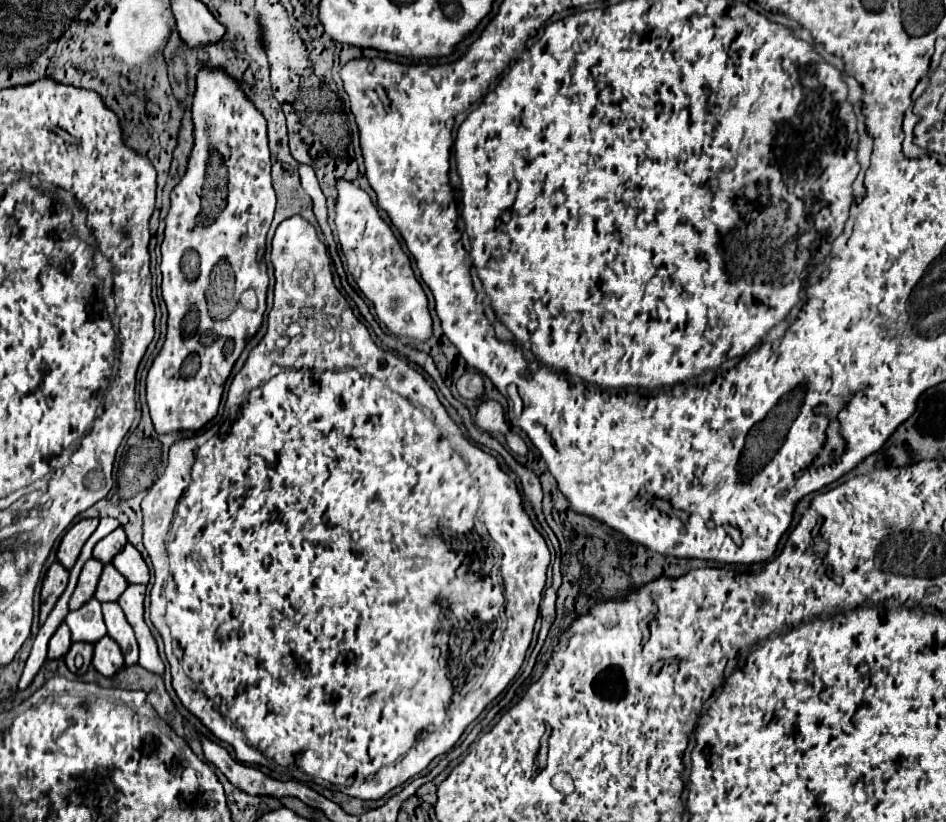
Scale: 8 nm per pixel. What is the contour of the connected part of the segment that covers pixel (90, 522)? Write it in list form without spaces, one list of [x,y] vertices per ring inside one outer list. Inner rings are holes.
[[[84,518],[80,520],[78,524],[74,524],[66,536],[62,538],[60,542],[60,548],[58,548],[58,560],[70,570],[74,564],[76,564],[76,558],[84,546],[84,542],[92,536],[92,532],[96,530],[98,526],[98,518]]]

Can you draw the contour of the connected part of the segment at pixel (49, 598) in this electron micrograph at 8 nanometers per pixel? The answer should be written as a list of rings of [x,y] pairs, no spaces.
[[[54,562],[50,566],[50,570],[46,572],[46,578],[42,582],[42,604],[40,604],[40,624],[48,618],[48,614],[52,612],[54,604],[58,602],[60,594],[66,590],[68,584],[68,576],[70,572],[60,566],[60,562]]]

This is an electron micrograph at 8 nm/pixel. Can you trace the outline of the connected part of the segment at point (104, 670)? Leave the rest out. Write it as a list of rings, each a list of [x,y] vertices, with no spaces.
[[[104,636],[100,638],[100,642],[96,642],[92,664],[102,676],[114,676],[124,666],[120,648],[116,646],[116,642],[112,642],[112,638]]]

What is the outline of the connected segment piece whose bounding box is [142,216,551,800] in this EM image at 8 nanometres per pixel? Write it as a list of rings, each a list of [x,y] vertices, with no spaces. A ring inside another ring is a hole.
[[[292,216],[292,218],[286,218],[286,222],[280,222],[280,226],[276,228],[274,240],[272,240],[270,262],[274,266],[276,284],[274,284],[274,304],[272,304],[272,310],[268,314],[268,330],[266,330],[266,336],[260,340],[260,344],[256,348],[252,348],[252,352],[248,354],[244,366],[240,368],[240,372],[232,380],[228,402],[226,402],[226,408],[224,408],[224,422],[212,426],[206,432],[194,434],[192,438],[180,438],[178,442],[174,442],[172,448],[170,448],[170,454],[168,454],[168,464],[166,464],[164,474],[156,480],[156,484],[150,488],[148,496],[142,500],[142,512],[144,512],[144,546],[146,546],[146,550],[148,550],[150,558],[152,558],[154,572],[156,572],[156,582],[154,582],[152,592],[150,592],[150,618],[152,618],[152,624],[156,626],[156,630],[160,632],[160,636],[164,640],[166,658],[168,658],[168,664],[170,664],[170,670],[172,670],[172,684],[174,684],[174,690],[176,690],[180,702],[196,718],[200,718],[202,724],[218,740],[228,742],[234,748],[236,758],[240,762],[244,762],[244,764],[260,764],[260,758],[266,758],[266,760],[274,760],[280,766],[292,766],[294,764],[298,770],[302,770],[308,776],[318,776],[318,778],[324,778],[324,780],[328,780],[328,782],[332,782],[336,786],[342,786],[340,790],[344,794],[356,796],[360,800],[380,800],[392,788],[402,786],[406,780],[410,780],[412,776],[416,776],[424,768],[428,768],[428,764],[436,756],[450,752],[452,746],[462,736],[462,732],[466,730],[466,726],[470,722],[474,722],[480,716],[480,712],[498,694],[504,692],[506,687],[514,680],[514,676],[517,676],[522,667],[522,662],[524,662],[526,650],[528,650],[528,646],[532,642],[534,624],[538,620],[538,606],[540,606],[540,600],[542,600],[542,590],[546,586],[546,572],[551,560],[550,551],[548,546],[546,546],[546,542],[544,542],[544,538],[532,526],[530,518],[526,516],[526,512],[522,508],[522,495],[518,488],[516,488],[516,482],[500,468],[498,460],[494,456],[490,456],[488,452],[484,452],[482,448],[478,448],[476,444],[470,444],[464,438],[462,430],[448,416],[448,412],[440,404],[434,388],[424,380],[422,374],[418,374],[416,370],[412,370],[406,360],[396,358],[392,352],[380,350],[374,344],[368,328],[354,316],[350,304],[346,302],[346,298],[334,286],[332,272],[330,272],[330,256],[328,256],[328,250],[320,242],[314,226],[308,224],[300,216]],[[312,370],[316,370],[316,386],[312,386]]]

